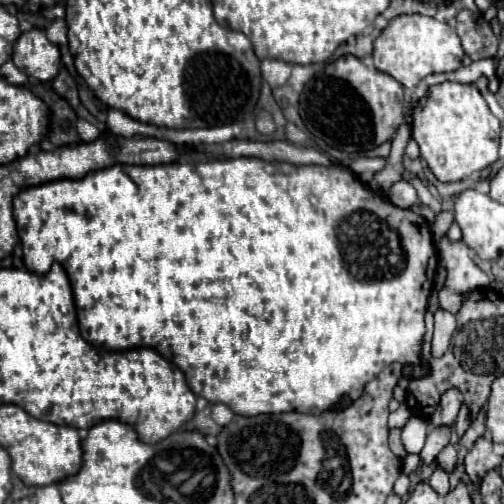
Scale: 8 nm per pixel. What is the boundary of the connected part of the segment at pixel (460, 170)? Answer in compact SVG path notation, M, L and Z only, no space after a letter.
M440 83L428 89L428 95L420 105L414 109L414 123L412 123L412 137L420 145L420 153L426 159L430 171L440 181L462 181L468 177L478 175L482 169L490 167L498 159L498 137L500 137L500 121L488 109L484 97L476 89L476 85L464 83Z

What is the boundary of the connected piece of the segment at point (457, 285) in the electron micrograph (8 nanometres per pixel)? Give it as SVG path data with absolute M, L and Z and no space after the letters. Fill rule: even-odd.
M442 239L436 247L436 253L438 265L448 273L446 283L438 293L440 307L456 315L464 299L478 287L488 287L490 279L476 267L470 257L470 249L462 241L450 243L448 239Z

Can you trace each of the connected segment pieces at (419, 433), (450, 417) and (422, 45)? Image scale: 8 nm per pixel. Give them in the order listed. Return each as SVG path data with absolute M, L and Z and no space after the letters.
M412 417L402 429L402 443L408 453L420 453L428 435L428 423L424 419Z
M450 389L444 393L442 401L438 403L434 415L430 417L430 425L432 427L454 427L456 425L456 417L458 411L462 407L462 395L456 389Z
M398 15L374 41L374 67L392 75L408 91L432 73L456 71L462 67L464 49L456 31L442 21L436 21L426 15Z

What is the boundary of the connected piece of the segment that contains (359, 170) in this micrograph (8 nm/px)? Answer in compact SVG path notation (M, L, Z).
M362 157L362 159L352 161L350 167L352 167L352 171L354 171L360 179L364 179L364 181L368 183L376 171L380 171L380 169L386 167L386 159L382 159L382 157L374 157L374 159Z

